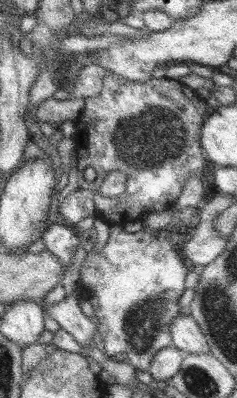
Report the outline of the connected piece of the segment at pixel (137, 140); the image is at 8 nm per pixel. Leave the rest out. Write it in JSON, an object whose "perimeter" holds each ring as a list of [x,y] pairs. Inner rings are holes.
{"perimeter":[[[148,78],[144,83],[128,79],[104,79],[102,88],[95,97],[85,97],[84,107],[73,122],[74,134],[71,139],[76,151],[76,170],[78,170],[78,189],[94,193],[95,212],[108,225],[122,227],[126,222],[141,221],[150,213],[157,213],[174,205],[188,176],[203,177],[202,169],[208,164],[200,147],[199,133],[205,116],[211,109],[205,99],[200,99],[194,90],[177,80]],[[92,167],[96,176],[86,181],[83,172]],[[112,171],[120,171],[127,177],[124,192],[116,198],[101,197],[96,194],[103,177]]]}

